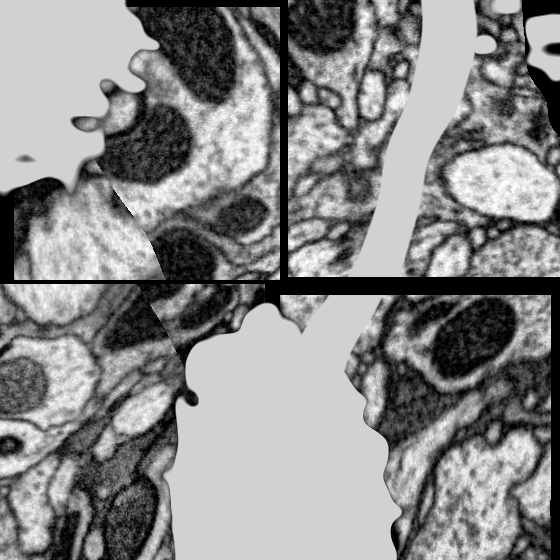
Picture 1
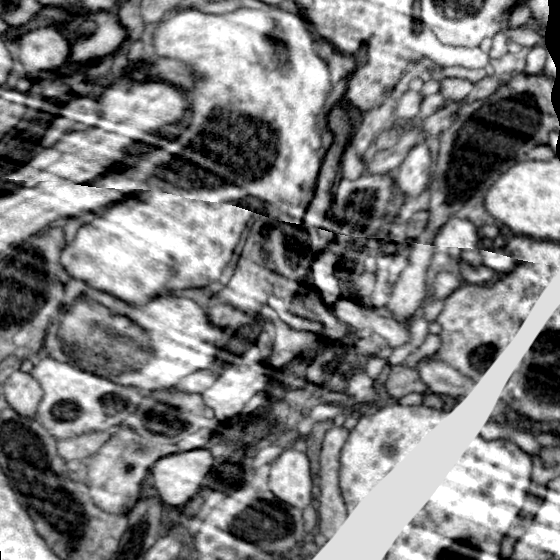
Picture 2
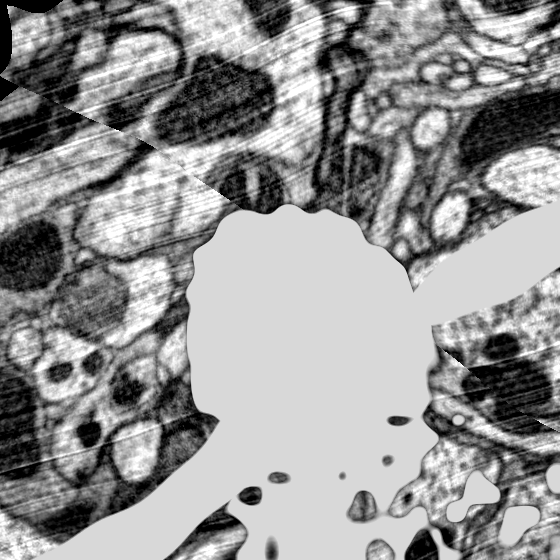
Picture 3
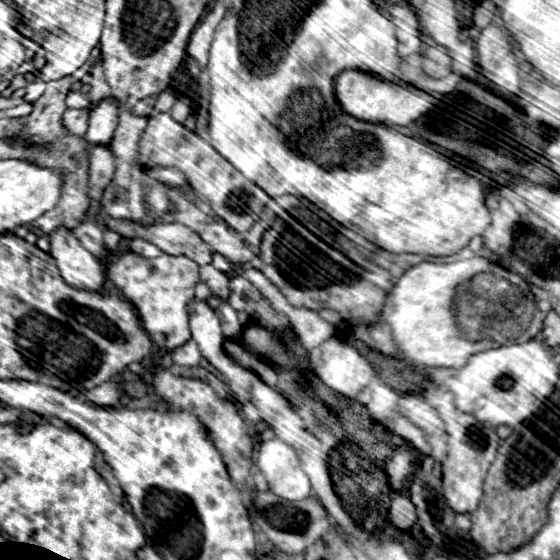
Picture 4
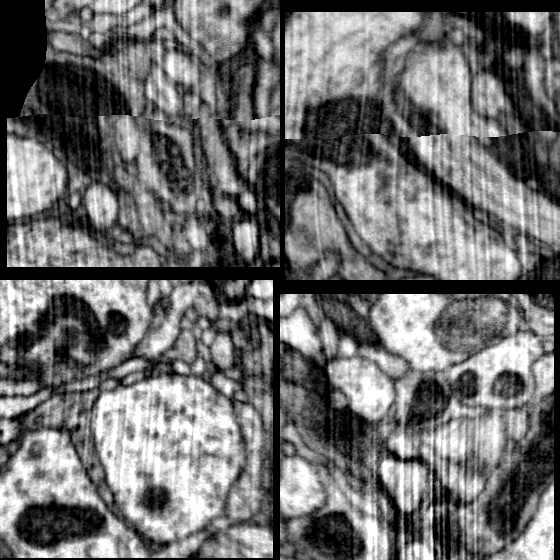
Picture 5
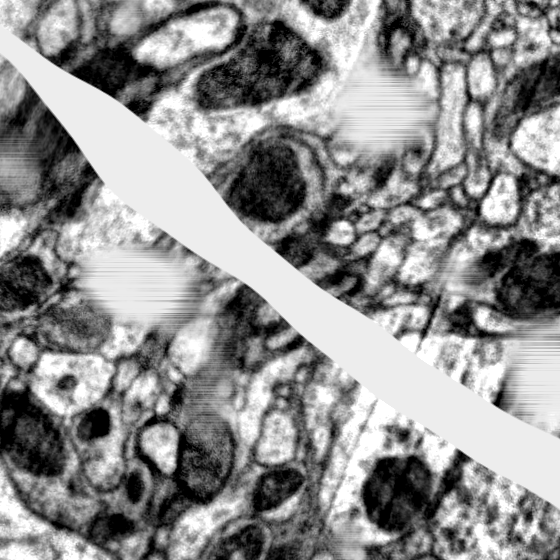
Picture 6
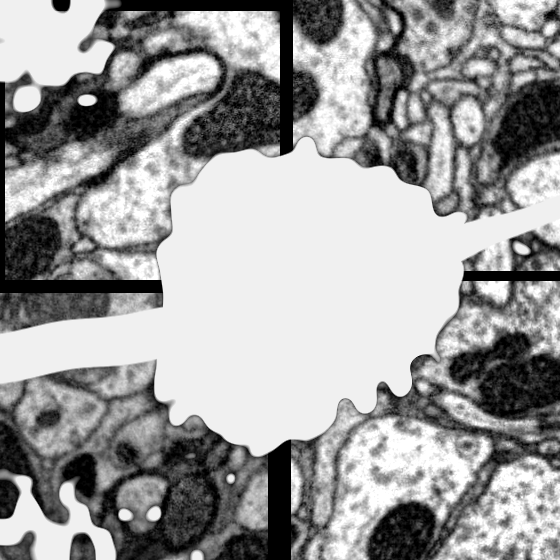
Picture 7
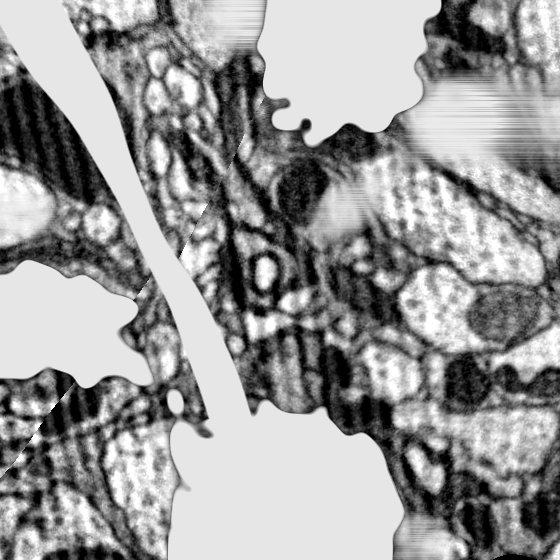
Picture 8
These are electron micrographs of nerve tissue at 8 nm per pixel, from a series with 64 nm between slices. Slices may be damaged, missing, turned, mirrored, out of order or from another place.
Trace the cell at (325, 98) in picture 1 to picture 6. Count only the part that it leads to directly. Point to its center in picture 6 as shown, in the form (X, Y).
(445, 53)

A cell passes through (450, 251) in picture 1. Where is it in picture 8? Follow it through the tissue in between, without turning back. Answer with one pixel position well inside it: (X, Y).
(99, 224)

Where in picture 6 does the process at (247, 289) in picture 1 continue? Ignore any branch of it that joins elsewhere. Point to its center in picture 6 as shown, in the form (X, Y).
(370, 222)

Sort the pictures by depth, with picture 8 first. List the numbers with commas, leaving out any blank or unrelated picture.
8, 5, 2, 3, 7, 6, 4, 1

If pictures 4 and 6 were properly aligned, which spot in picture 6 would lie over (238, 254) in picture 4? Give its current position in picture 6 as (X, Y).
(339, 197)

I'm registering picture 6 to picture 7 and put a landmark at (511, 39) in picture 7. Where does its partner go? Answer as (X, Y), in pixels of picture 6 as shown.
(519, 10)

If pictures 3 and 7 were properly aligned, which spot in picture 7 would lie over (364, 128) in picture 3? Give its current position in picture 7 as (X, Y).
(407, 128)

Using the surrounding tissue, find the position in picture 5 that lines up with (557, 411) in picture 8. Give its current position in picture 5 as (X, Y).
(514, 413)

